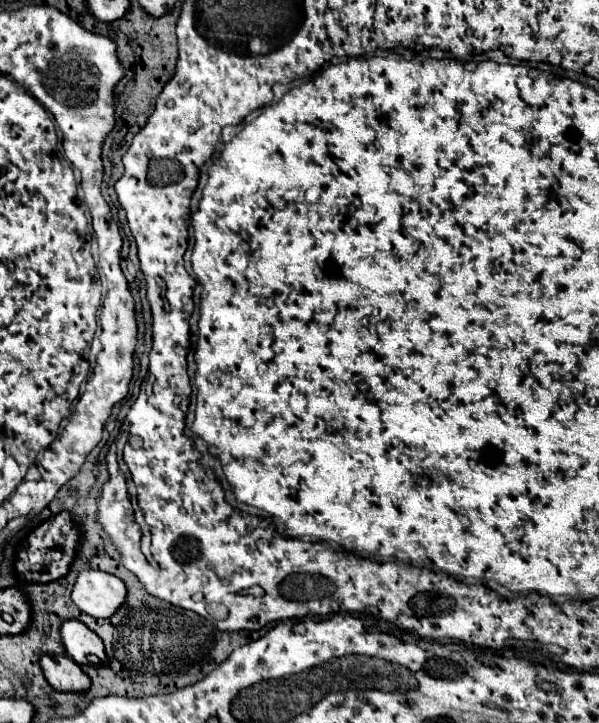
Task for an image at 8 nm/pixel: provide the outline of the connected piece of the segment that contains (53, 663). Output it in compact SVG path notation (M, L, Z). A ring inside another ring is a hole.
M41 653L39 665L45 673L45 679L55 691L85 691L91 685L89 677L67 655L43 655Z

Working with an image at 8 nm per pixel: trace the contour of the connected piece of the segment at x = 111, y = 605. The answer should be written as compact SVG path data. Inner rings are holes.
M85 569L77 575L71 599L83 613L105 619L117 611L117 607L125 601L125 595L127 589L119 577Z

